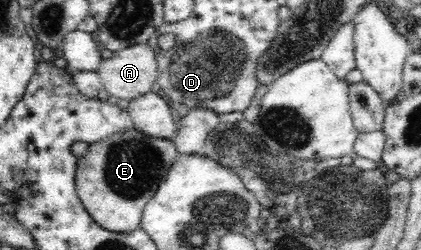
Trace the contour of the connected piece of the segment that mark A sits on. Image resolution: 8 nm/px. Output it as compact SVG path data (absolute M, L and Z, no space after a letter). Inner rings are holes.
M148 43L125 47L104 59L97 72L109 96L131 102L151 92L158 78L156 54Z

